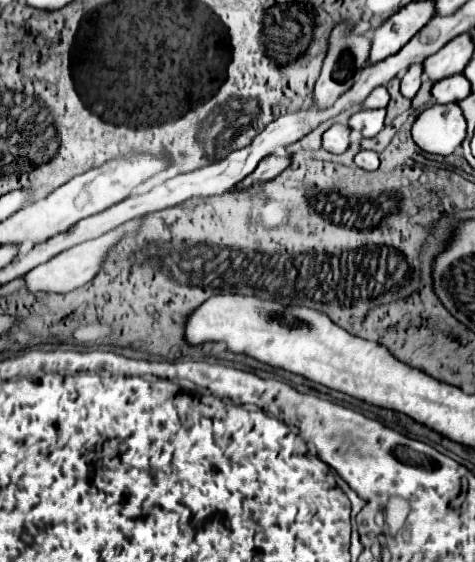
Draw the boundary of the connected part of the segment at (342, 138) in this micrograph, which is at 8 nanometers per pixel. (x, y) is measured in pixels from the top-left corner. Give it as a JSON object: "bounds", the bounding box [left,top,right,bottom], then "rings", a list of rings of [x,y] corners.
{"bounds":[323,124,351,154],"rings":[[[333,124],[325,134],[323,134],[323,148],[333,154],[341,154],[349,148],[349,132],[351,128],[345,124]]]}

